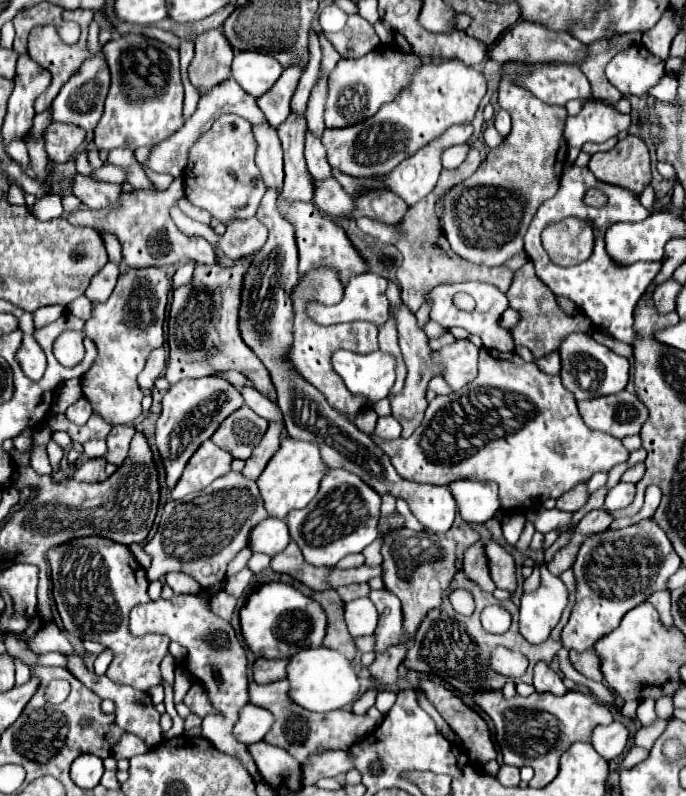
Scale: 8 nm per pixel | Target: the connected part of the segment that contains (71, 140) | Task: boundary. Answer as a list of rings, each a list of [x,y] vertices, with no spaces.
[[[52,123],[46,133],[46,153],[54,163],[66,163],[74,157],[78,147],[82,145],[86,133],[84,129],[76,129],[74,125],[56,125]]]

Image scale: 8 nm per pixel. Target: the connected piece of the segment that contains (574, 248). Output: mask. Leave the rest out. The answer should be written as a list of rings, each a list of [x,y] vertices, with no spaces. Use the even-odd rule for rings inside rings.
[[[566,217],[542,231],[542,245],[556,265],[578,265],[592,255],[592,227],[578,217]]]

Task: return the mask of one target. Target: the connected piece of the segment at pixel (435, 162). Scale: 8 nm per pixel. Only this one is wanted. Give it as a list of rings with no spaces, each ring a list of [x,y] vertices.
[[[462,123],[462,125],[456,125],[452,129],[448,129],[448,133],[444,133],[444,137],[440,137],[440,141],[432,141],[432,145],[426,145],[424,149],[420,149],[418,153],[410,155],[408,159],[404,159],[400,165],[396,165],[396,169],[392,169],[390,173],[382,175],[382,177],[370,177],[370,179],[352,179],[348,175],[333,169],[334,178],[344,187],[344,191],[356,199],[360,197],[362,193],[366,191],[374,191],[374,189],[388,189],[392,193],[396,193],[398,197],[402,197],[408,205],[414,205],[416,201],[424,199],[436,185],[438,181],[438,175],[442,171],[442,163],[440,163],[440,153],[444,151],[444,147],[450,147],[450,145],[456,145],[456,143],[466,143],[472,135],[472,125],[470,123]]]

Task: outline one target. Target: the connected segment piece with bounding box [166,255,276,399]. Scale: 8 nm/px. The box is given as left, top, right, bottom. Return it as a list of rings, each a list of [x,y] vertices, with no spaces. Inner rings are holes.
[[[254,255],[240,257],[238,261],[234,261],[232,267],[224,267],[218,263],[196,265],[192,283],[174,289],[174,299],[168,317],[170,357],[166,367],[168,381],[172,385],[184,377],[208,377],[220,371],[236,369],[244,373],[260,393],[270,399],[276,397],[268,369],[264,369],[256,353],[252,353],[252,349],[242,341],[238,329],[244,275],[252,265],[252,257]],[[210,349],[216,349],[216,355],[210,355]]]

